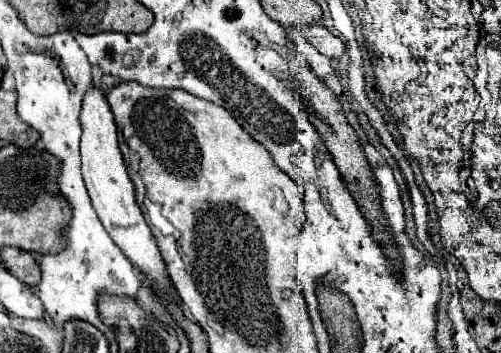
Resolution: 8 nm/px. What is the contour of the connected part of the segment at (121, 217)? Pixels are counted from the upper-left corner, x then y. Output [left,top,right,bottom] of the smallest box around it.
[79,87,177,299]

